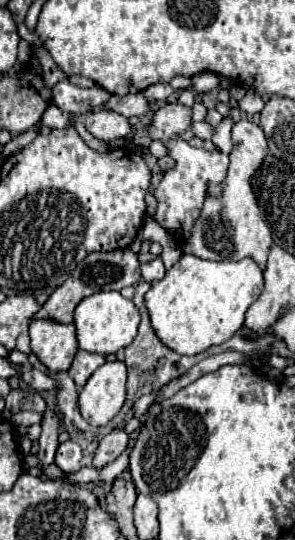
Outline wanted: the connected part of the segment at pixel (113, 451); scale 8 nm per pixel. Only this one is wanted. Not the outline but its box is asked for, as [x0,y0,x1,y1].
[94,429,130,469]

